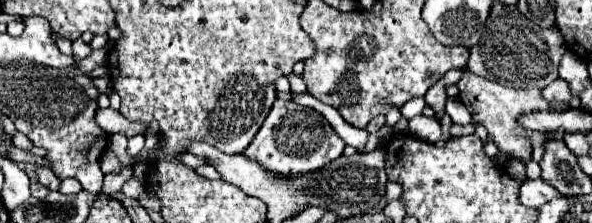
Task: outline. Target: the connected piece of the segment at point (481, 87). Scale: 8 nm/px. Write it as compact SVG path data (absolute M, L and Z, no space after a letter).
M464 69L462 79L456 83L458 87L458 99L464 103L464 107L472 113L472 119L486 127L492 143L500 149L502 155L508 155L512 159L518 159L522 163L528 163L532 157L532 141L526 137L526 127L520 123L520 115L530 111L566 111L570 109L570 103L552 105L542 97L540 89L512 89L506 85L500 85L496 81L488 81L484 77L478 77Z

